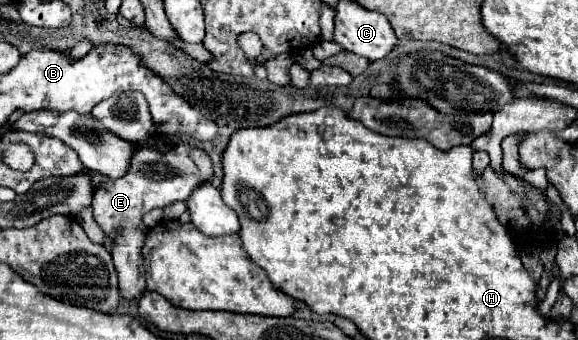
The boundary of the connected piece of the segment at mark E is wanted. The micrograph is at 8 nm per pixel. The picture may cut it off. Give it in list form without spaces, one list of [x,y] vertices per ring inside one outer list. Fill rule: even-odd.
[[[177,144],[173,150],[161,154],[151,148],[137,148],[129,160],[129,170],[121,178],[107,178],[95,192],[93,218],[101,230],[115,242],[113,262],[119,272],[119,288],[125,298],[139,298],[145,290],[145,264],[143,264],[143,242],[147,226],[143,224],[143,214],[153,208],[165,208],[171,202],[187,200],[195,184],[209,180],[213,176],[211,160],[199,148],[189,144]]]

